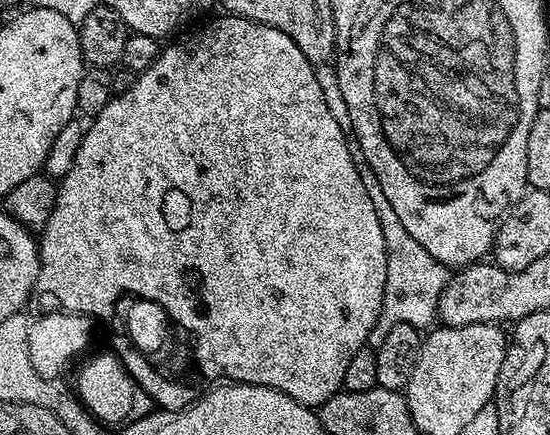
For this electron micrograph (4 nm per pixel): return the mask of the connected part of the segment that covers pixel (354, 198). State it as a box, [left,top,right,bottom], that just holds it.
[35,17,387,408]

